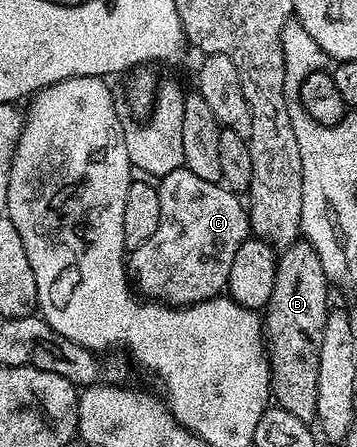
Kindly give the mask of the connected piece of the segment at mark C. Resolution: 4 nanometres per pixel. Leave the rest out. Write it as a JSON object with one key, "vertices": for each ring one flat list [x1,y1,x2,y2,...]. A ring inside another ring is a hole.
{"vertices":[[184,166,161,177,156,184,156,189,159,193,159,225,155,225,155,233,151,233,151,237,147,241,143,241,143,245,135,248,135,255,138,255,141,259,130,258,127,263,127,270,135,280,136,290,150,300,178,307,188,307,191,303,205,303,208,299,218,298,228,288,229,278,231,277,231,264,235,261,235,253,239,253,239,245,243,245,243,241,250,238,251,235,249,212,242,196,236,191,230,191,228,187,220,182,212,183,211,181,203,181,203,177,195,177,195,173,191,173]]}

